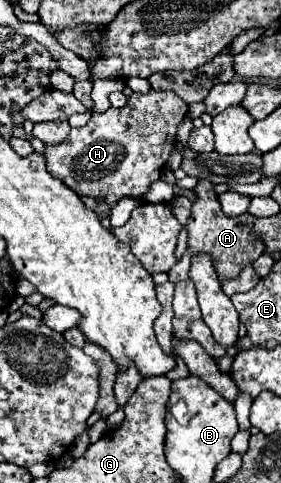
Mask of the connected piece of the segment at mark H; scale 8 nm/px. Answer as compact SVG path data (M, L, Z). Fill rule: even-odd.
M150 88L148 94L132 94L124 108L108 108L104 112L94 112L86 126L72 128L68 138L60 142L60 146L48 146L44 150L48 172L62 180L68 188L74 192L80 192L90 198L104 198L108 206L112 208L120 198L132 196L140 198L148 192L150 184L160 178L160 172L164 170L164 164L168 160L170 150L176 142L176 126L182 122L182 118L188 112L188 104L182 102L174 90L154 90Z

